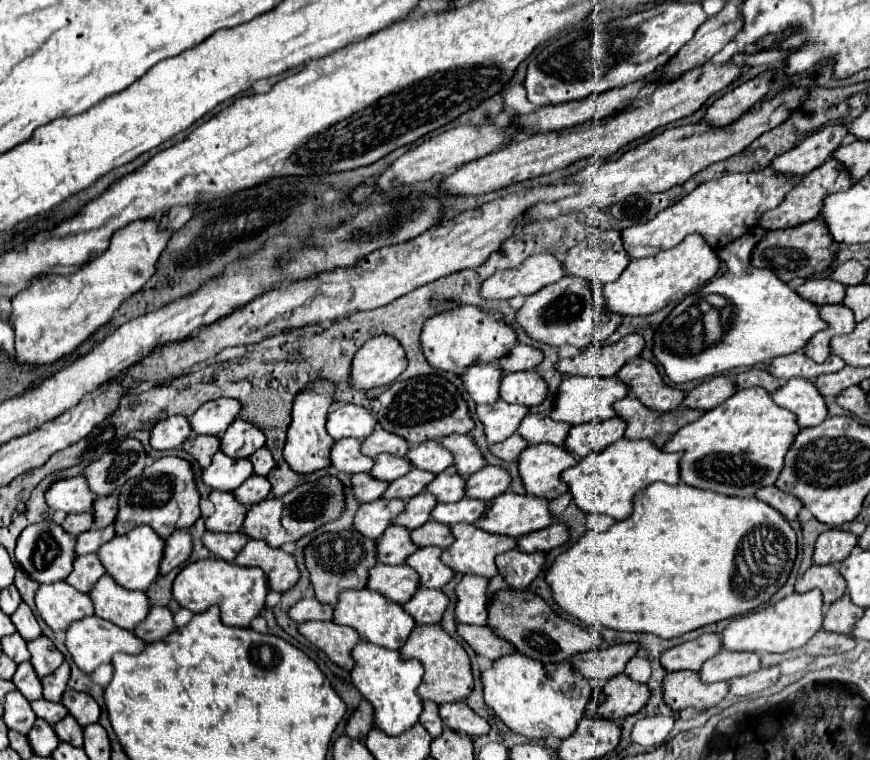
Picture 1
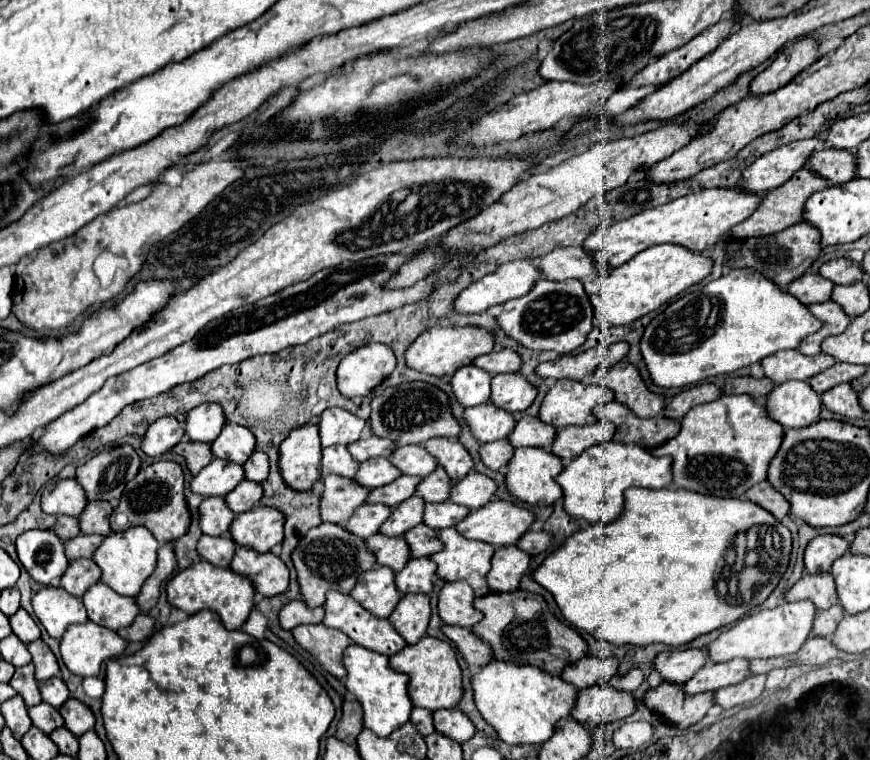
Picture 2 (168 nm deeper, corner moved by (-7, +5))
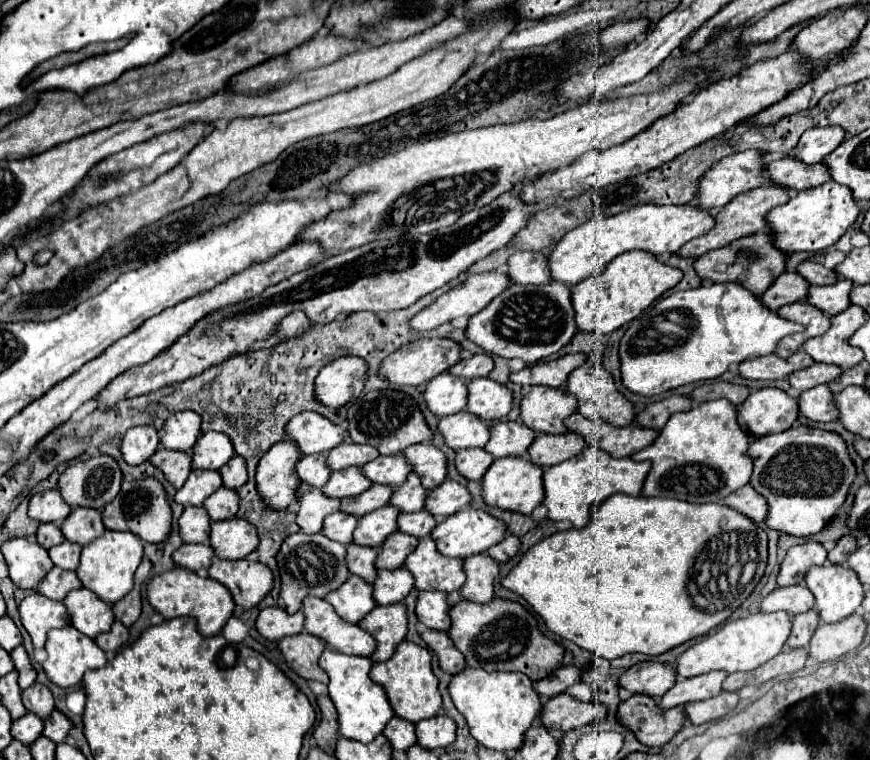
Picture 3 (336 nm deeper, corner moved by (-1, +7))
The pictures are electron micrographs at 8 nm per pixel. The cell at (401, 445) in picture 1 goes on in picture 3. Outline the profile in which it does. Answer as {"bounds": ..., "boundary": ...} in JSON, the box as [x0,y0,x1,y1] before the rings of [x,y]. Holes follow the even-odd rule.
{"bounds":[326,444,378,470],"boundary":[[[340,444],[336,448],[332,448],[326,456],[326,464],[330,470],[344,470],[348,466],[362,466],[374,458],[378,458],[378,450],[366,446],[358,446],[358,444]]]}

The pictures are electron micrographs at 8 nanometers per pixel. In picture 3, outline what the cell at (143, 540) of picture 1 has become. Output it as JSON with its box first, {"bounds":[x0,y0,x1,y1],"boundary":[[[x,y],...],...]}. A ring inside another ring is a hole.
{"bounds":[76,530,144,604],"boundary":[[[106,530],[104,536],[82,548],[76,576],[82,580],[82,586],[92,590],[102,602],[114,604],[122,596],[126,596],[126,592],[130,592],[130,588],[134,586],[134,572],[142,562],[142,552],[144,552],[144,542],[140,542],[138,536],[134,536],[132,532]]]}

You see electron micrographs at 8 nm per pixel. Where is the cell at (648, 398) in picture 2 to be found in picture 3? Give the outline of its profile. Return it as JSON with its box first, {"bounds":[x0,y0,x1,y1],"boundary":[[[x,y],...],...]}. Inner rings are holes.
{"bounds":[564,366,634,426],"boundary":[[[580,366],[576,368],[564,386],[566,394],[572,394],[578,400],[578,412],[590,420],[602,418],[604,422],[612,424],[612,426],[630,426],[634,422],[634,406],[616,390],[612,376],[604,370],[604,368],[596,368],[596,366]]]}

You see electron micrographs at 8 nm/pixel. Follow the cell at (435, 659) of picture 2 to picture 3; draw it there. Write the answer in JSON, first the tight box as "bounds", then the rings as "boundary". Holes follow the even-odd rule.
{"bounds":[370,642,442,724],"boundary":[[[414,642],[398,644],[390,660],[372,666],[370,678],[386,690],[386,696],[394,714],[402,720],[416,724],[420,720],[436,716],[442,708],[442,698],[438,692],[438,678],[432,674],[432,668],[430,668],[430,650],[424,646],[418,646]]]}

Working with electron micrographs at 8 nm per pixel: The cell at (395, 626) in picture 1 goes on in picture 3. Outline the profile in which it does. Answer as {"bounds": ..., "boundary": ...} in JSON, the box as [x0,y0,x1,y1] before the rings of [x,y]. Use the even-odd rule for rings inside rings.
{"bounds":[302,596,374,656],"boundary":[[[306,596],[306,600],[302,600],[302,612],[306,618],[304,630],[324,640],[332,650],[354,656],[370,656],[370,652],[374,652],[374,640],[370,640],[370,636],[366,636],[356,624],[342,622],[334,608],[322,598]]]}

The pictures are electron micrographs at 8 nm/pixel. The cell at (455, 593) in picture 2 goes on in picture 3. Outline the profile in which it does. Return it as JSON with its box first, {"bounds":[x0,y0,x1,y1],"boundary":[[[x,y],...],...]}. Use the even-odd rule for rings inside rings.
{"bounds":[414,592,450,632],"boundary":[[[420,592],[414,608],[418,622],[422,622],[426,628],[446,632],[446,628],[450,628],[450,616],[444,598],[444,592]]]}

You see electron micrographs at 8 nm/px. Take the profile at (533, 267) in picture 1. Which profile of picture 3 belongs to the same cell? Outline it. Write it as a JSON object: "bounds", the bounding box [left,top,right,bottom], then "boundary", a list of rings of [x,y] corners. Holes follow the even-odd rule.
{"bounds":[408,272,510,332],"boundary":[[[484,272],[484,274],[468,276],[462,284],[450,288],[440,298],[436,298],[430,306],[426,306],[416,316],[412,316],[408,320],[408,326],[412,330],[422,332],[422,330],[434,330],[434,328],[442,326],[444,322],[450,322],[450,320],[460,318],[460,316],[474,316],[482,308],[486,308],[486,304],[490,304],[490,300],[494,300],[494,296],[498,296],[500,292],[504,292],[508,286],[510,286],[510,280],[506,280],[506,274],[504,272]]]}

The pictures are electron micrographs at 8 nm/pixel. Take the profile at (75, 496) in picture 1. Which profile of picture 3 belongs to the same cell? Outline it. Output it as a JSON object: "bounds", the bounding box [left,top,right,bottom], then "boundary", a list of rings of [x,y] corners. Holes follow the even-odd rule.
{"bounds":[28,490,70,526],"boundary":[[[58,490],[38,492],[28,502],[28,516],[38,522],[52,522],[60,526],[68,514],[70,514],[70,508],[66,508]]]}

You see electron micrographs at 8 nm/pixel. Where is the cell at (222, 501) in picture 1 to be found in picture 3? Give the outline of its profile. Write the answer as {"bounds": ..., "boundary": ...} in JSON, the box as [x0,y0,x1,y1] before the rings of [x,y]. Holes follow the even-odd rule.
{"bounds":[180,506,210,544],"boundary":[[[202,506],[198,508],[184,508],[180,520],[180,538],[186,544],[208,544],[210,536],[210,518],[206,516],[206,510]]]}

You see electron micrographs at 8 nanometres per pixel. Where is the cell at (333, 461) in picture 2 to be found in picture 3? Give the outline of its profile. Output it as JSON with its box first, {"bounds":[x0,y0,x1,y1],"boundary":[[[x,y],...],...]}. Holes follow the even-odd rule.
{"bounds":[296,454,330,488],"boundary":[[[326,454],[300,458],[296,464],[296,476],[300,478],[300,482],[306,482],[314,488],[322,488],[326,476],[330,476],[330,470],[326,468]]]}

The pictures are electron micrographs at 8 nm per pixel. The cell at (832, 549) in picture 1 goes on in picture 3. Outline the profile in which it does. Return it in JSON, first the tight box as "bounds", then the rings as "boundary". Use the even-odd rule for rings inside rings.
{"bounds":[776,540,826,588],"boundary":[[[808,540],[804,544],[792,546],[786,552],[786,558],[778,572],[778,578],[776,578],[778,588],[802,584],[802,576],[808,572],[808,568],[822,566],[824,562],[826,562],[826,550],[822,544]]]}

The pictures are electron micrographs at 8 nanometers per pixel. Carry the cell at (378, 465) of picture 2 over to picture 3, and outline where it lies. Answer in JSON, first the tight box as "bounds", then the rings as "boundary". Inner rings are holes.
{"bounds":[320,468,370,498],"boundary":[[[344,468],[338,472],[332,472],[328,482],[320,488],[324,496],[330,498],[348,498],[348,496],[358,496],[370,488],[370,480],[364,480],[362,472],[358,468]]]}

